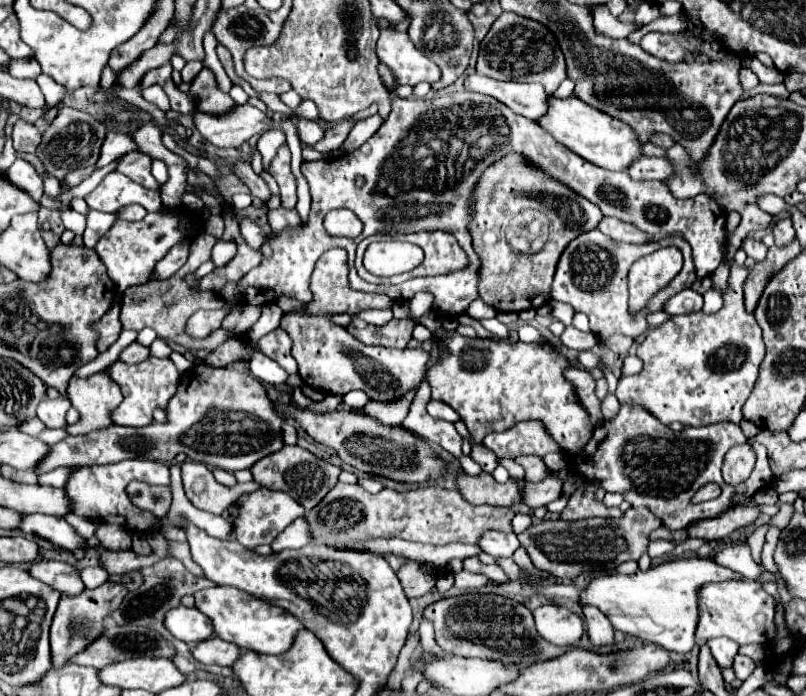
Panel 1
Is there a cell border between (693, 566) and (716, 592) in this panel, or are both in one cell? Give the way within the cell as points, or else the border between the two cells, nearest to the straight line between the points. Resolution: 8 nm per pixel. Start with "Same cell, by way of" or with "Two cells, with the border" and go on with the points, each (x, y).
Two cells, with the border (697, 643), (695, 633), (698, 625), (698, 590), (702, 588), (703, 585), (711, 584), (712, 582), (723, 582), (742, 579)

